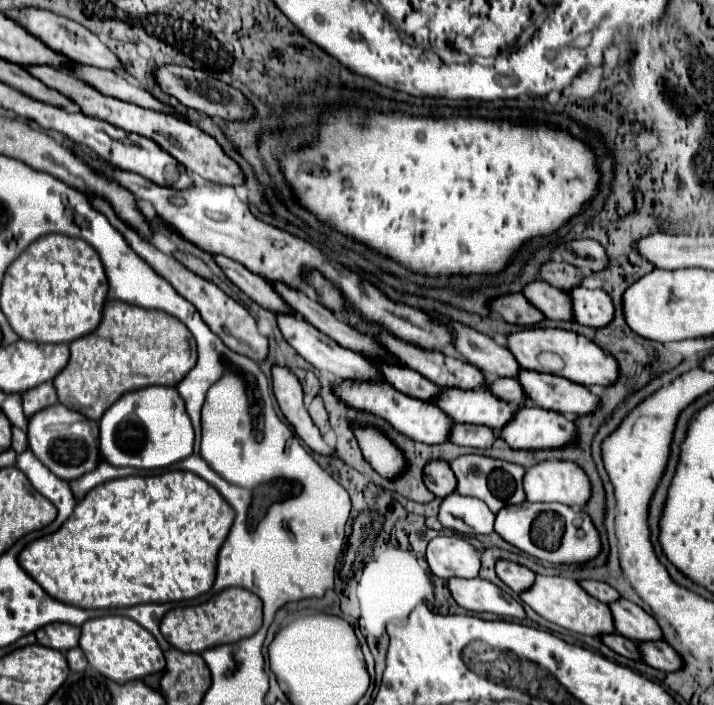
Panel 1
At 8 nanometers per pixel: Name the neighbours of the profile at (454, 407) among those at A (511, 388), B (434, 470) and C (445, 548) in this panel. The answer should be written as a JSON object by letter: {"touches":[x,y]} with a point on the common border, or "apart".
{"A":{"touches":[501,399]},"B":"apart","C":"apart"}

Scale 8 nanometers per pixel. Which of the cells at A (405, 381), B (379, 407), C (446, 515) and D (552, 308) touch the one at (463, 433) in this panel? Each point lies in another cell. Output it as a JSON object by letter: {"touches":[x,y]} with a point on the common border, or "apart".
{"A":"apart","B":{"touches":[450,431]},"C":"apart","D":"apart"}

